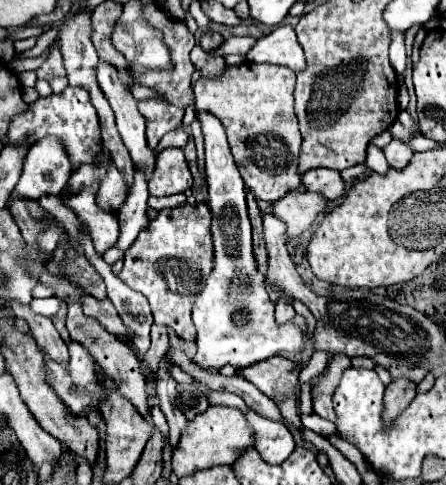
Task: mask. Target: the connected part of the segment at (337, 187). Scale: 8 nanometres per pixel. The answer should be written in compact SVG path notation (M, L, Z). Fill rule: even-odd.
M310 169L302 175L302 183L308 191L318 191L330 201L340 199L346 191L346 183L340 171L334 169Z

